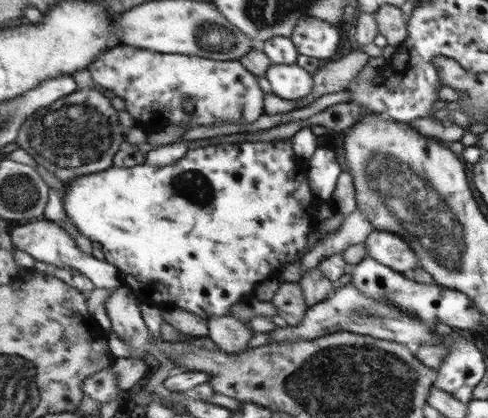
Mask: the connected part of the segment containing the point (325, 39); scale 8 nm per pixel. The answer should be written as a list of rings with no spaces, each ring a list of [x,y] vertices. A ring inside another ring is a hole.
[[[314,17],[298,20],[289,37],[304,56],[327,59],[340,50],[338,28]]]

